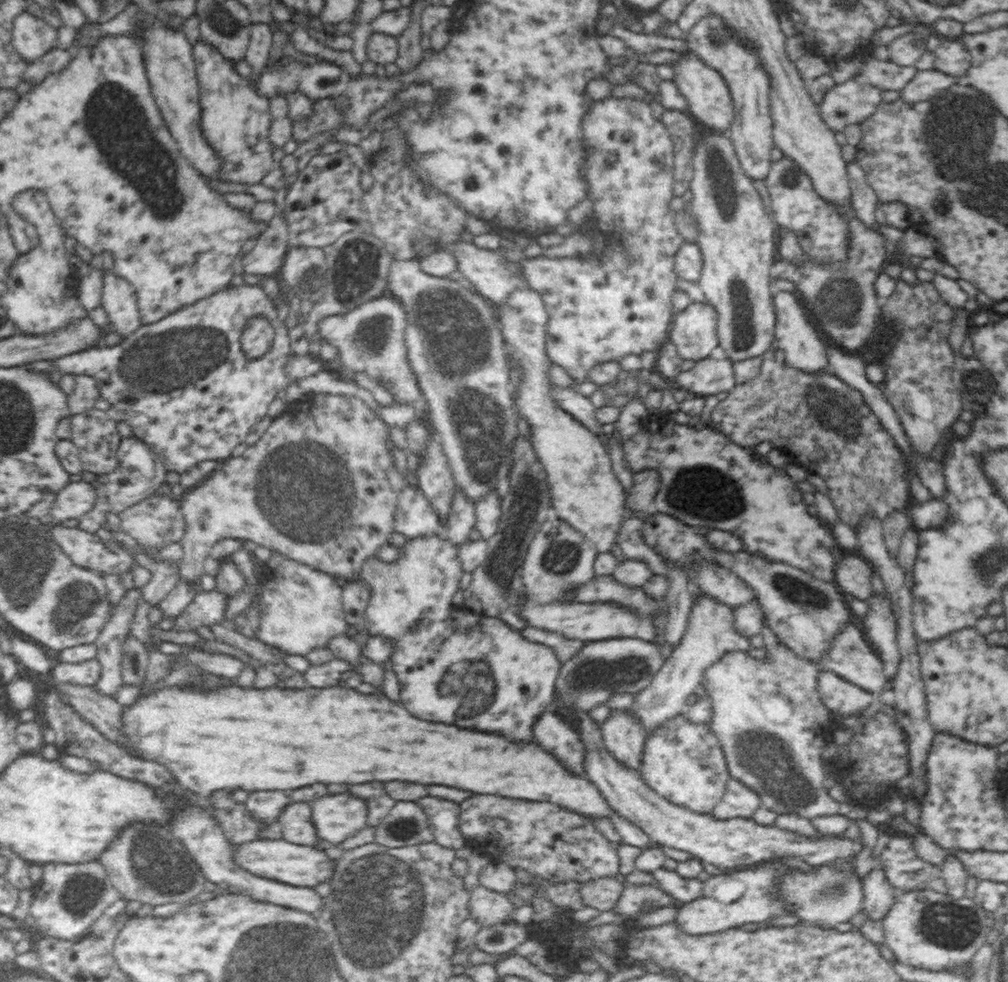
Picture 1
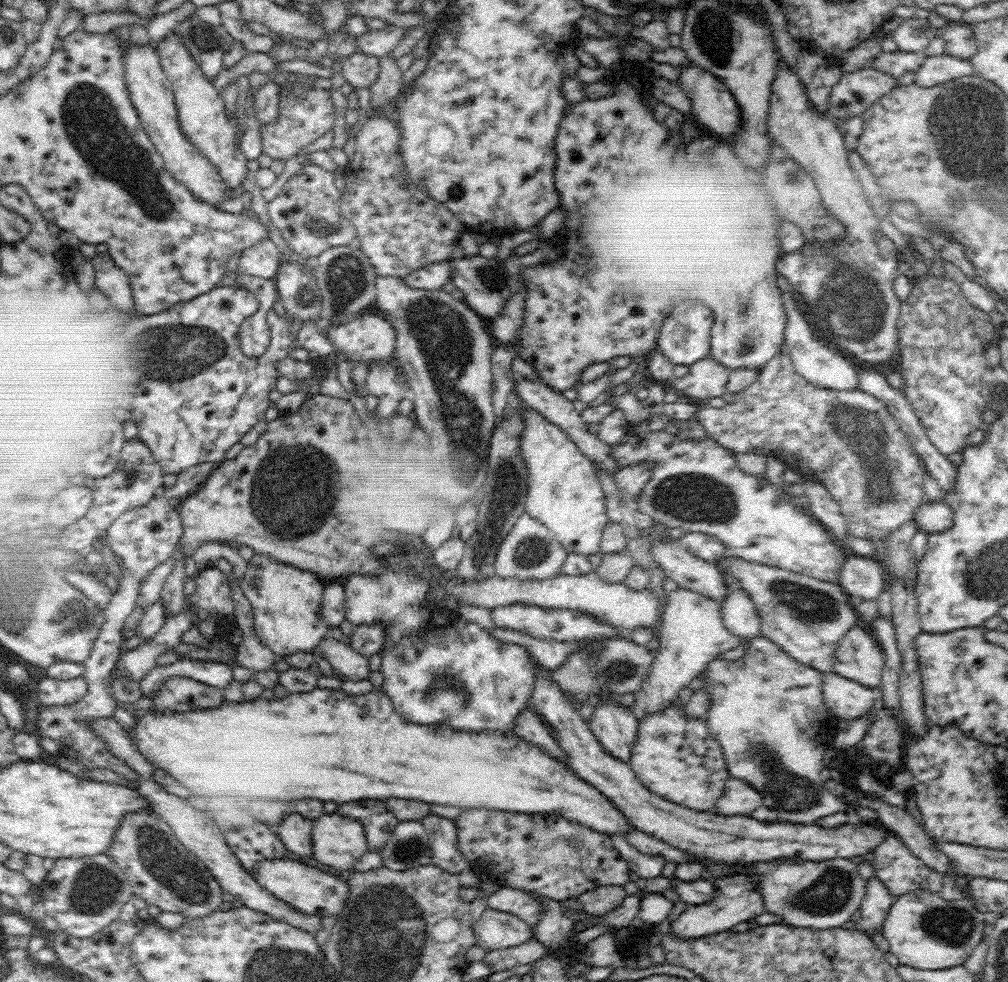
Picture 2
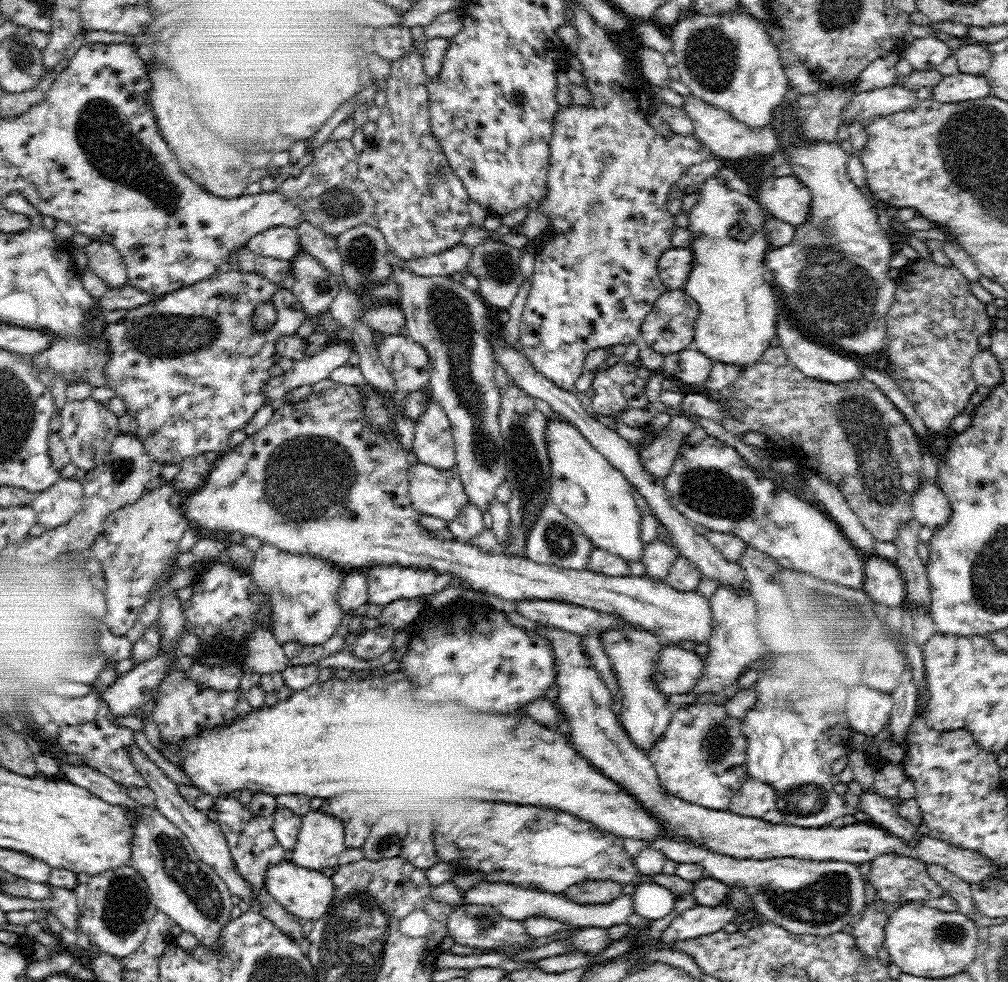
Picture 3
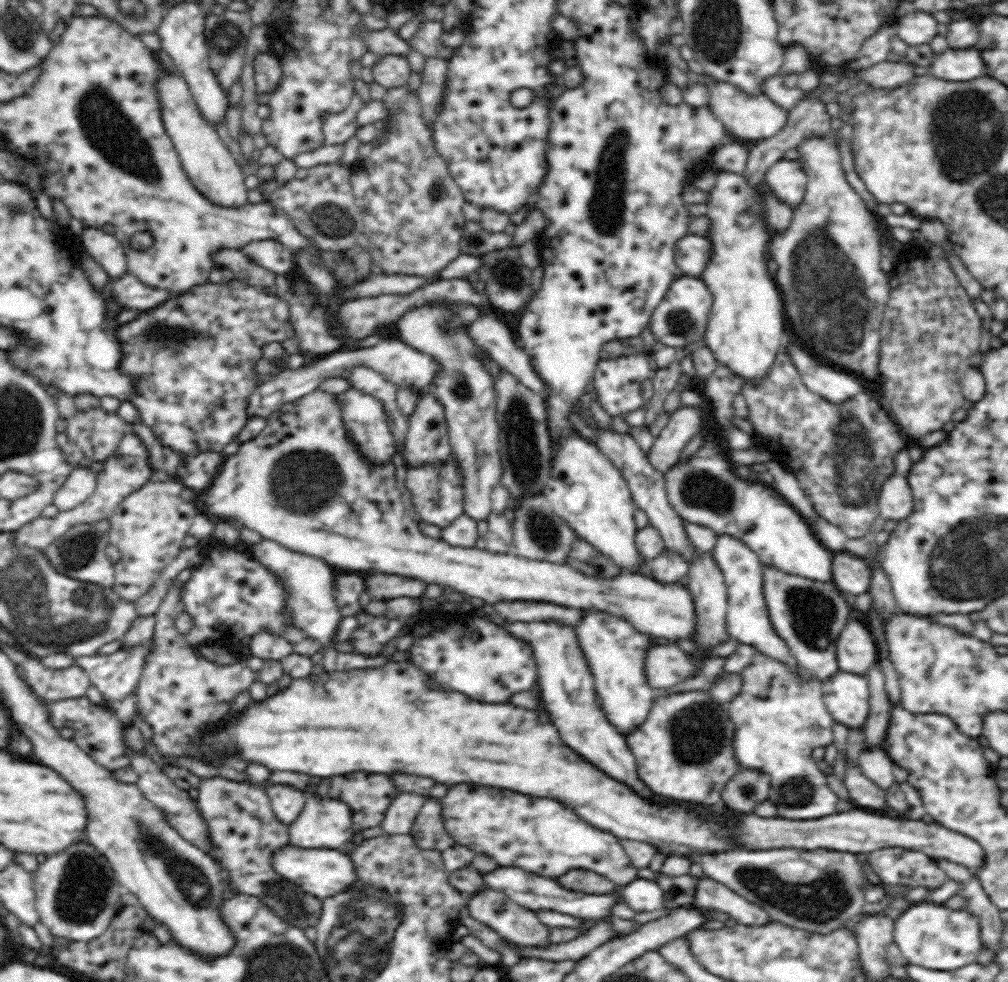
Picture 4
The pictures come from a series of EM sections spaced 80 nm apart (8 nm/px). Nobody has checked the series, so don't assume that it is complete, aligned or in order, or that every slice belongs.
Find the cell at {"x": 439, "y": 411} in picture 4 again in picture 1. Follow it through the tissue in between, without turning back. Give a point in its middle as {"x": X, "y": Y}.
{"x": 436, "y": 479}

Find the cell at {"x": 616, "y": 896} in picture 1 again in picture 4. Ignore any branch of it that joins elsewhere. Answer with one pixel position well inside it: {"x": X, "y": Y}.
{"x": 589, "y": 882}

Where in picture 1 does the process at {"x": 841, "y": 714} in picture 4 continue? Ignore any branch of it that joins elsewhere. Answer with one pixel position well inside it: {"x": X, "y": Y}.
{"x": 845, "y": 699}

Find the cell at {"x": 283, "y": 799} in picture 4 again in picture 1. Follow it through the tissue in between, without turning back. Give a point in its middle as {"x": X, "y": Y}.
{"x": 295, "y": 822}

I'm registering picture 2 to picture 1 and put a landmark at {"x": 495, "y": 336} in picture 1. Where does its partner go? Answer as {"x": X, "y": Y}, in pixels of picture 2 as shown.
{"x": 482, "y": 345}

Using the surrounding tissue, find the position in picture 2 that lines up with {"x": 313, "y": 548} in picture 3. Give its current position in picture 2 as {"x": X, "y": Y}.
{"x": 296, "y": 558}

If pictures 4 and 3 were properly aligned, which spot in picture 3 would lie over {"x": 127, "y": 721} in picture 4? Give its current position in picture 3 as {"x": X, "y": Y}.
{"x": 141, "y": 741}

